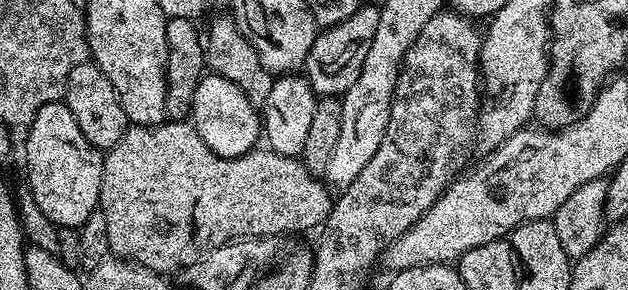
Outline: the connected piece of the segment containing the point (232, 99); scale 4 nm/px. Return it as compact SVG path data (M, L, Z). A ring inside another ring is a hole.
M212 72L206 73L195 88L191 125L197 129L199 136L203 136L203 144L224 158L238 158L249 153L258 145L263 134L262 115L258 107L247 100L243 88Z

